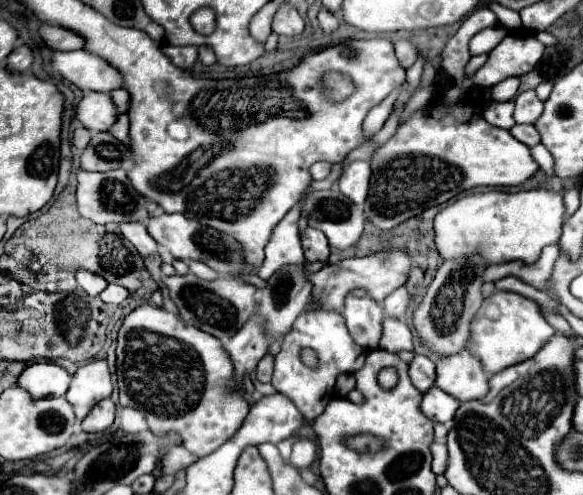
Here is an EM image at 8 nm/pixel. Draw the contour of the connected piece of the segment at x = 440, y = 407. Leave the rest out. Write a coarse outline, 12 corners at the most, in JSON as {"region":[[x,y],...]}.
{"region":[[438,387],[424,393],[420,411],[438,423],[450,421],[458,401]]}

